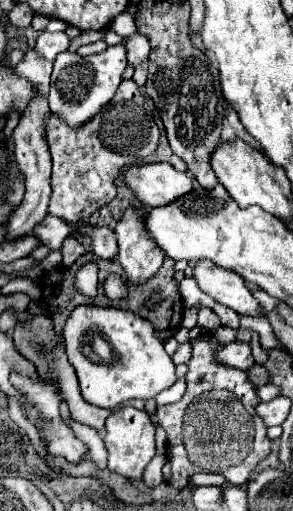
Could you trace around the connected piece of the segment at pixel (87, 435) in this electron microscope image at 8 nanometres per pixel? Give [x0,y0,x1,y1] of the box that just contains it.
[60,398,108,470]

